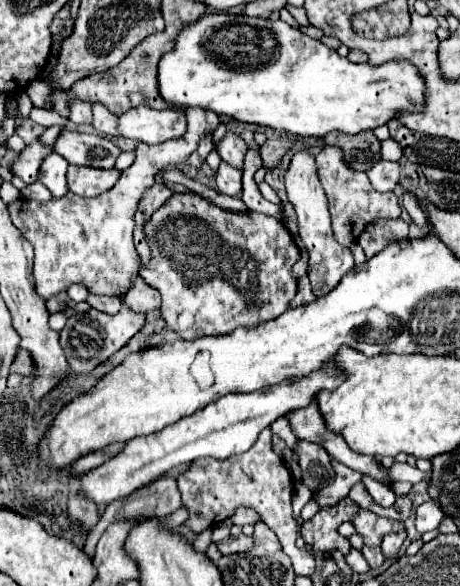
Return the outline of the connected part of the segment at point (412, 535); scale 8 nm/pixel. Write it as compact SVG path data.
M412 516L412 518L409 518L406 522L405 522L405 528L407 530L407 537L403 543L402 548L400 549L400 555L398 556L402 556L405 554L405 551L407 549L407 547L414 541L420 540L421 539L421 534L418 533L418 531L415 528L414 523L414 516Z

